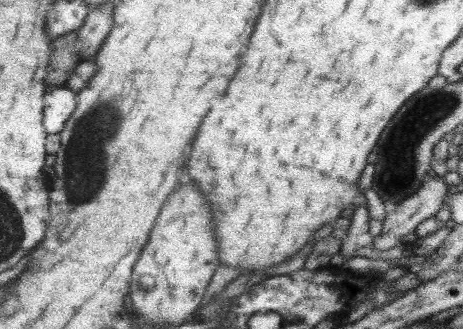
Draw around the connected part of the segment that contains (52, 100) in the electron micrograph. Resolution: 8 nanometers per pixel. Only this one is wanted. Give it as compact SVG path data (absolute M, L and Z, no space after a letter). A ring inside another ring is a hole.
M64 85L61 87L45 87L43 94L44 114L41 124L47 134L59 133L65 122L69 119L76 106L75 93Z

